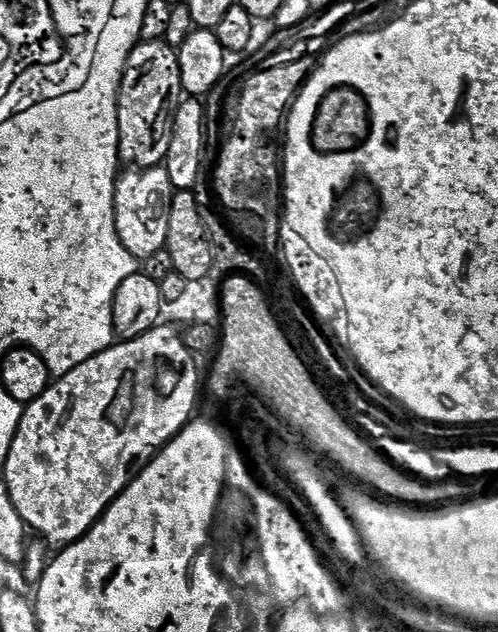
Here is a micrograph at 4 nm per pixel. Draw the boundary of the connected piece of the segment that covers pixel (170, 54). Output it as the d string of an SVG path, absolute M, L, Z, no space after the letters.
M163 39L146 40L137 43L137 45L132 48L128 64L122 70L124 81L119 81L118 84L120 97L118 122L120 123L121 161L133 169L143 170L145 168L159 168L167 161L176 112L180 109L180 102L185 99L186 93L182 86L180 54L177 49L170 47Z

